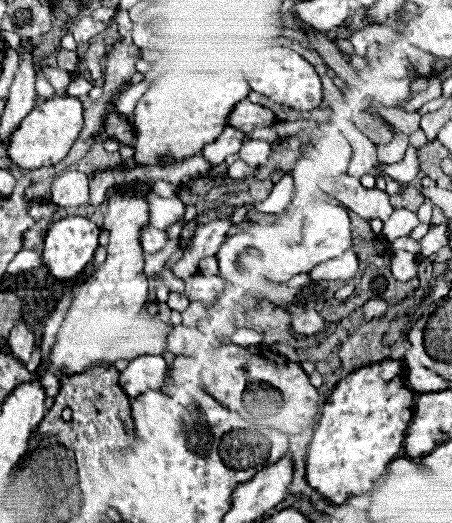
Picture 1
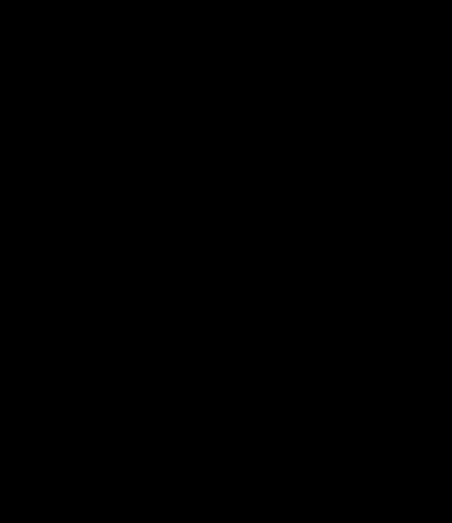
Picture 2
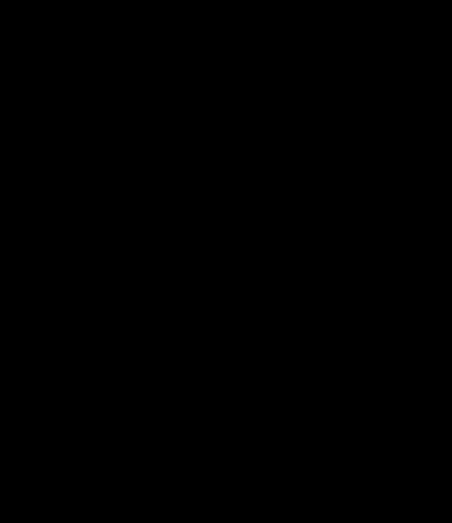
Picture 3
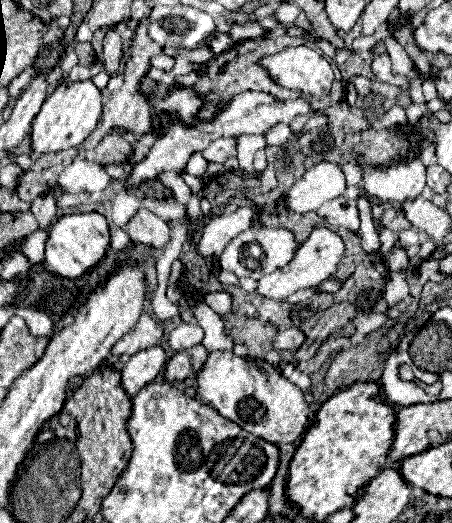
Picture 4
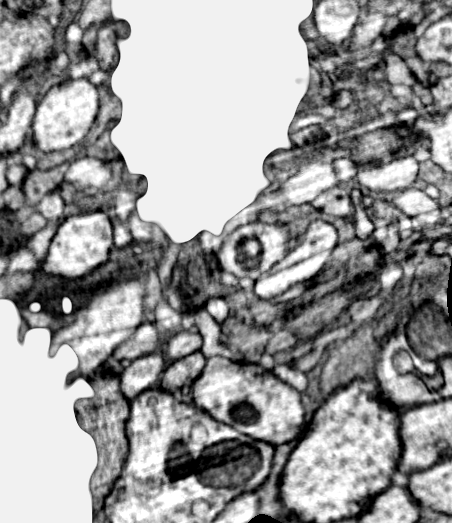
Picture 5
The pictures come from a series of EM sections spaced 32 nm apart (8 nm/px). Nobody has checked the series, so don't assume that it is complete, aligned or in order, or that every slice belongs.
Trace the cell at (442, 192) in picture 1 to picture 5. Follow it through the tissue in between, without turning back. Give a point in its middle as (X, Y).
(417, 204)

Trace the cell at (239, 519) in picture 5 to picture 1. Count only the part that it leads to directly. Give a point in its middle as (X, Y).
(251, 500)

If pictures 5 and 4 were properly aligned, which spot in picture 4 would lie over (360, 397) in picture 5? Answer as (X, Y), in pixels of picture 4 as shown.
(359, 399)

